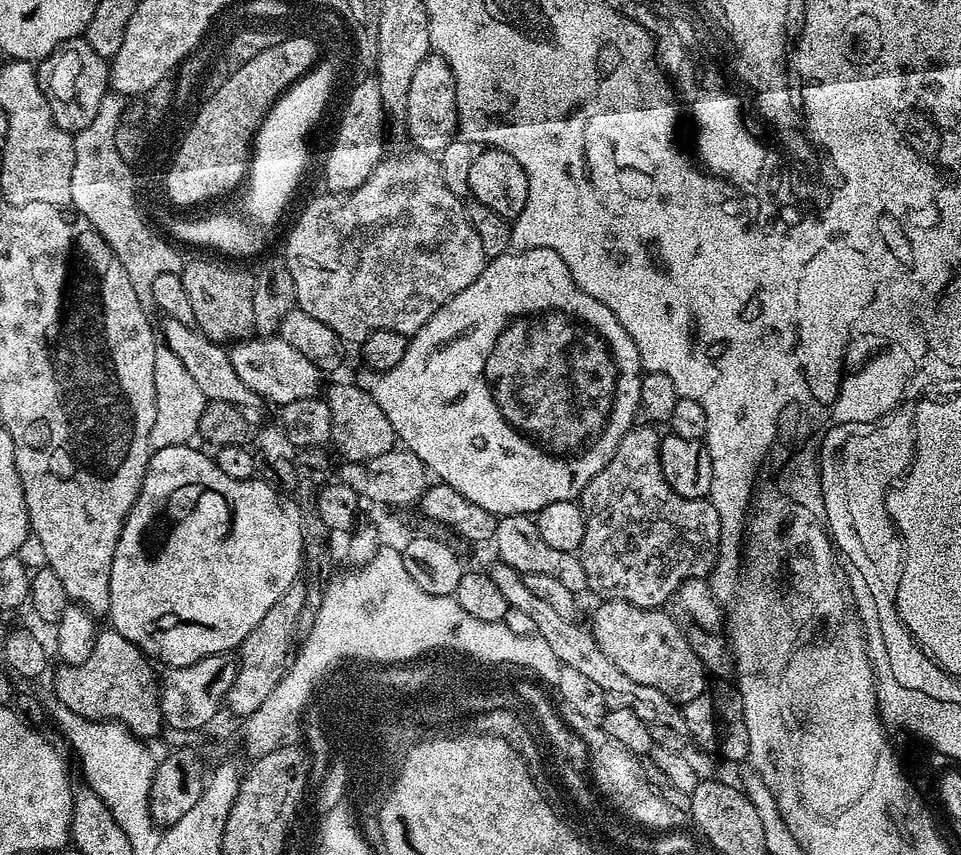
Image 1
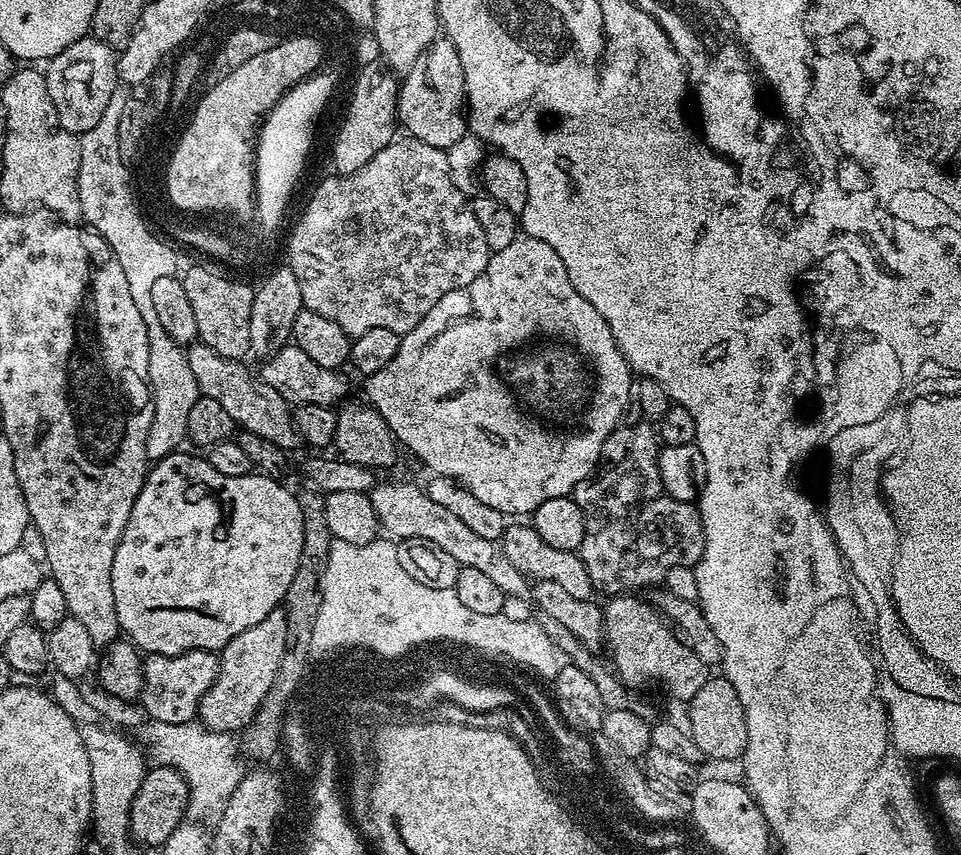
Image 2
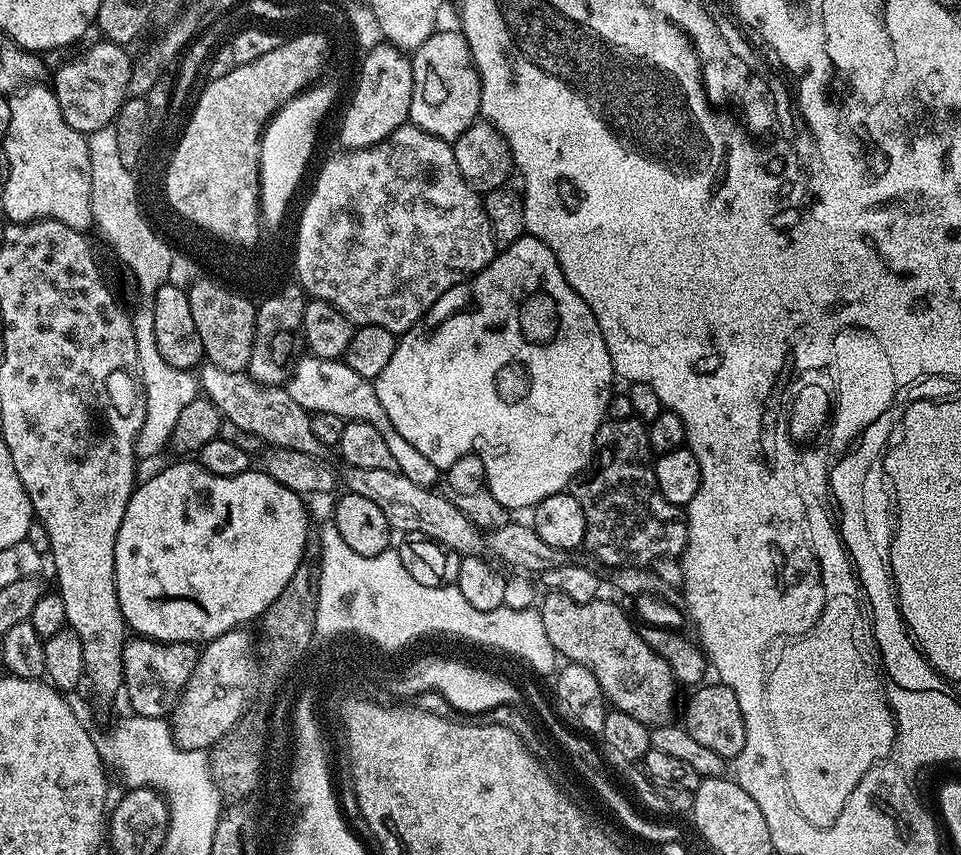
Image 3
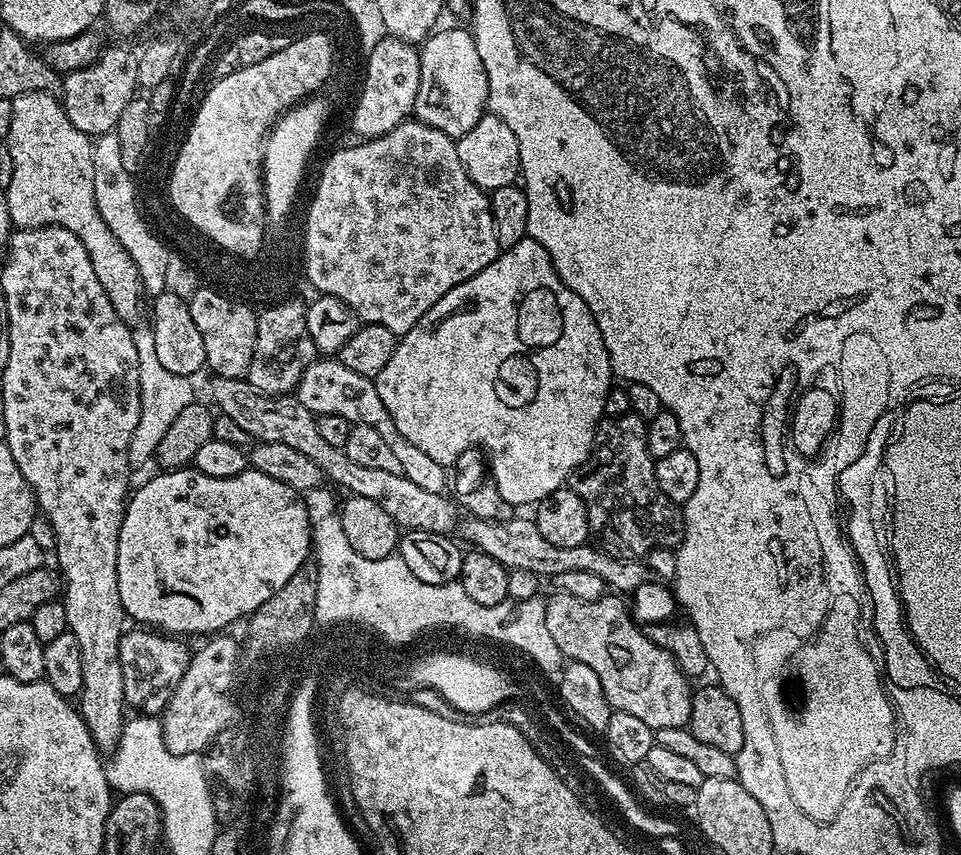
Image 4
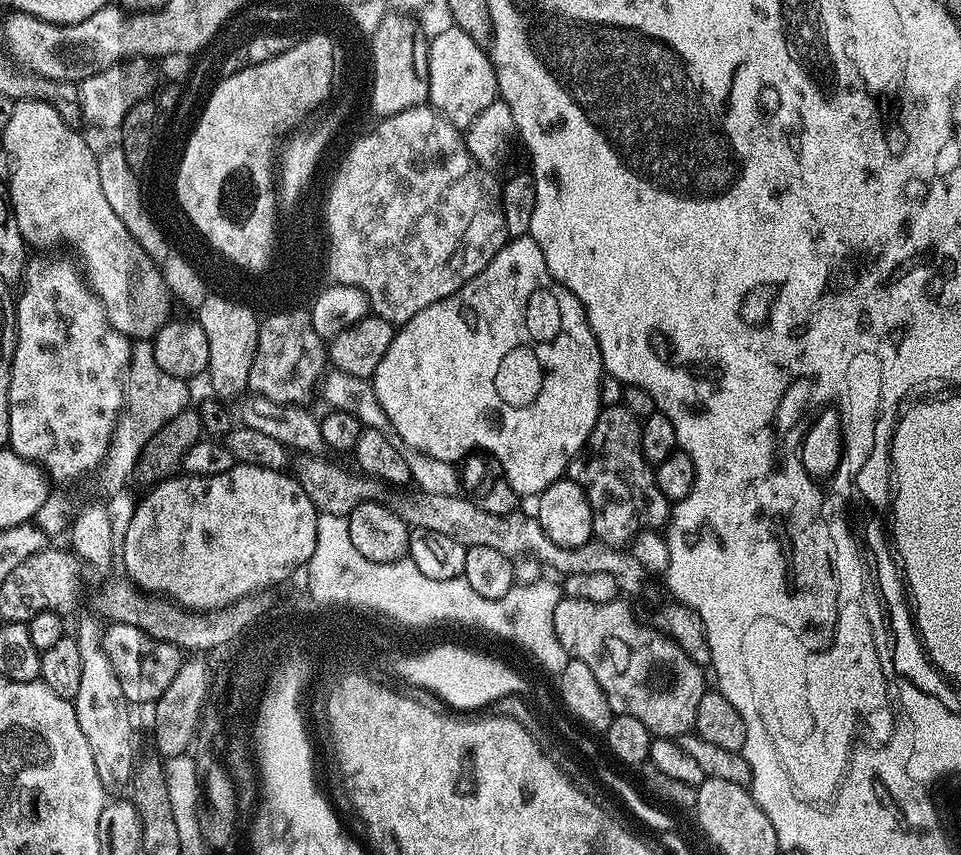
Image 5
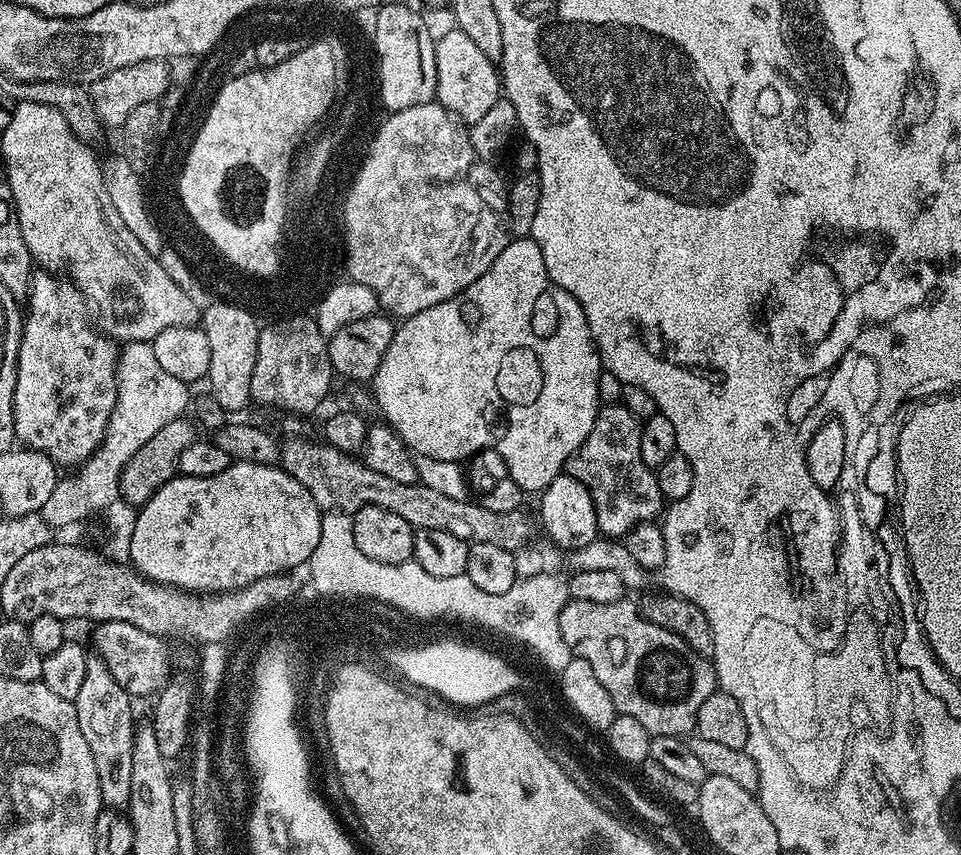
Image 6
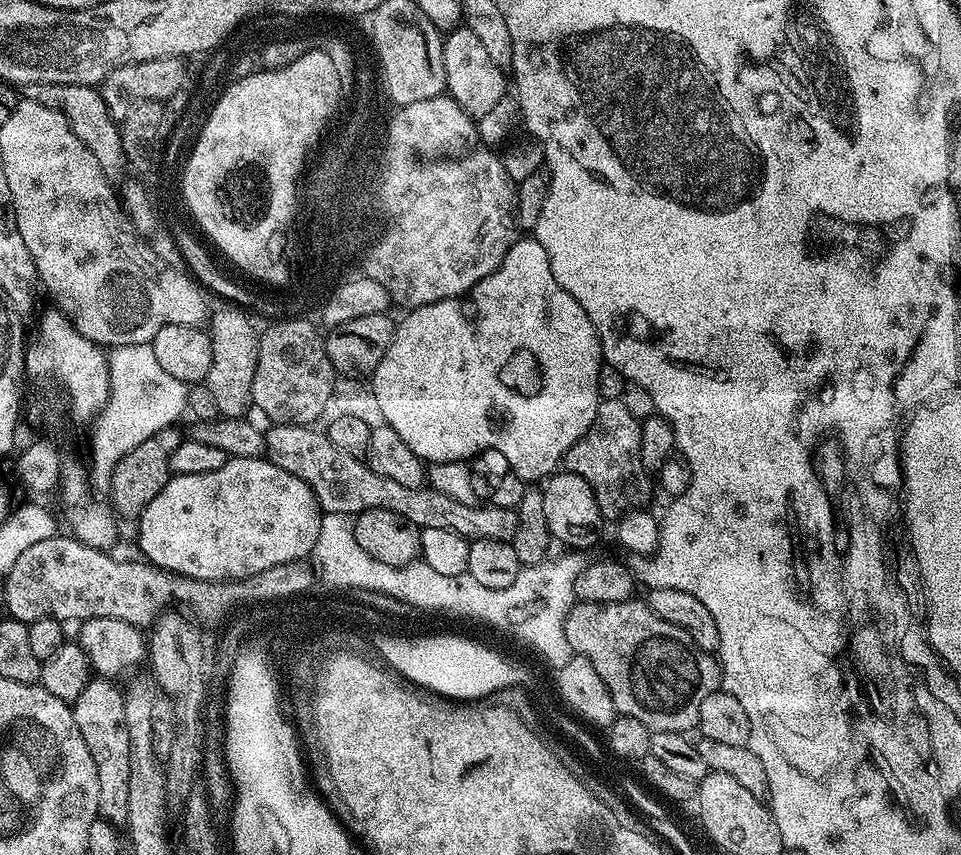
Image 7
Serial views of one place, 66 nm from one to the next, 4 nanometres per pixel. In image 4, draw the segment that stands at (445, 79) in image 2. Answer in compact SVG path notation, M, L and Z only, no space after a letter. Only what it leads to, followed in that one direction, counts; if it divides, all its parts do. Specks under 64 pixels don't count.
M467 27L442 28L433 31L418 48L420 77L414 116L426 126L442 130L442 134L459 138L473 130L486 113L488 79L471 31Z

